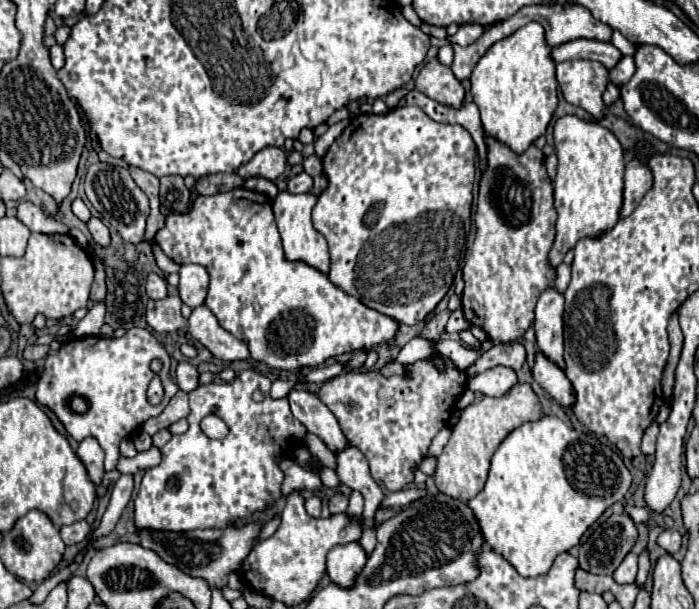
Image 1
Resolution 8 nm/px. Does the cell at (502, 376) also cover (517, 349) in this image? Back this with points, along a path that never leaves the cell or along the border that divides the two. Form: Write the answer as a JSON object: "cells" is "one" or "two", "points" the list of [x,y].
{"cells":"two","points":[[469,380],[478,375],[478,373],[483,373],[488,369],[499,366],[510,367],[510,369],[516,372]]}

